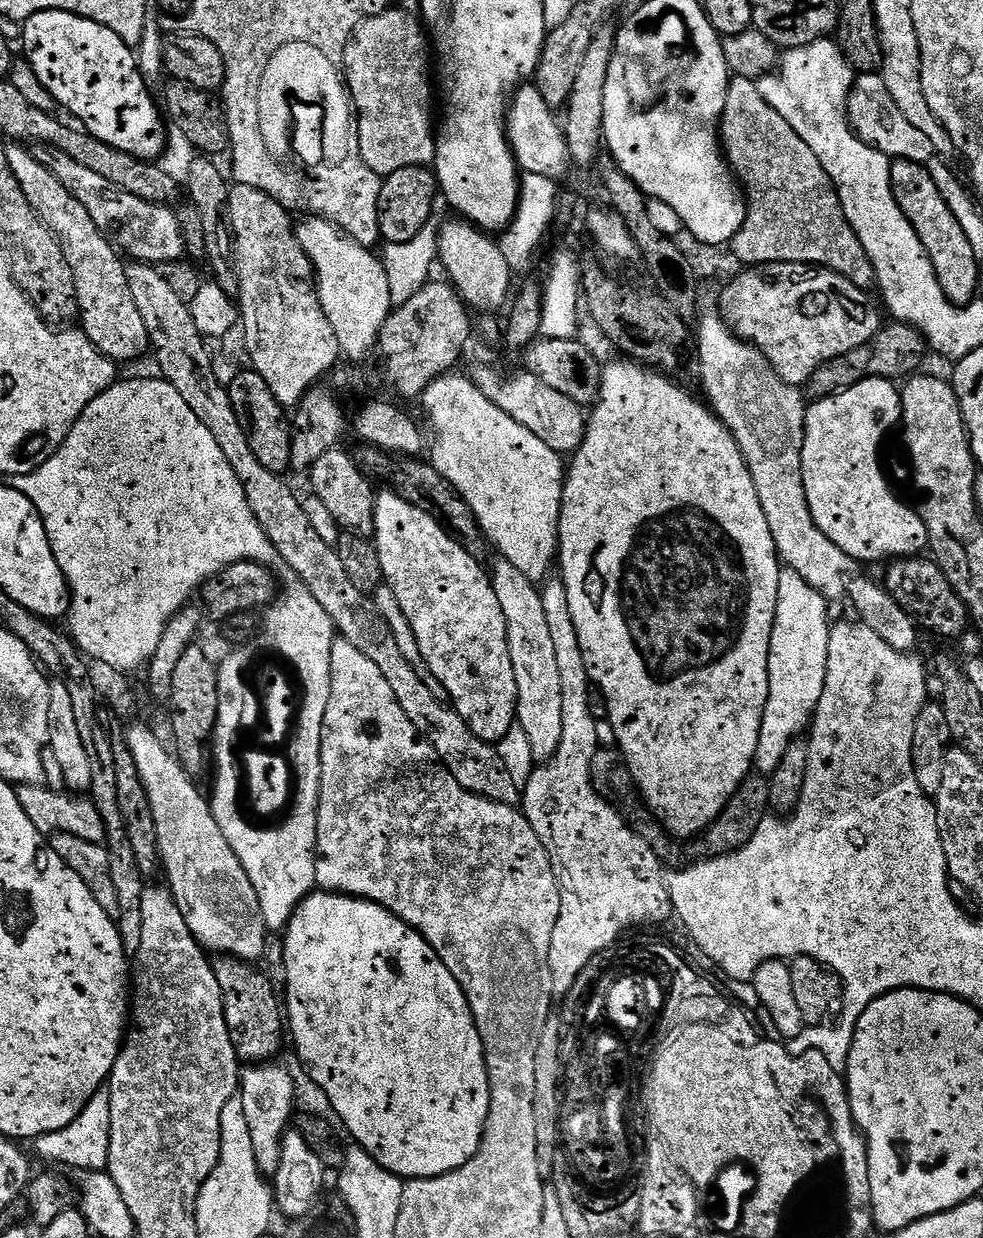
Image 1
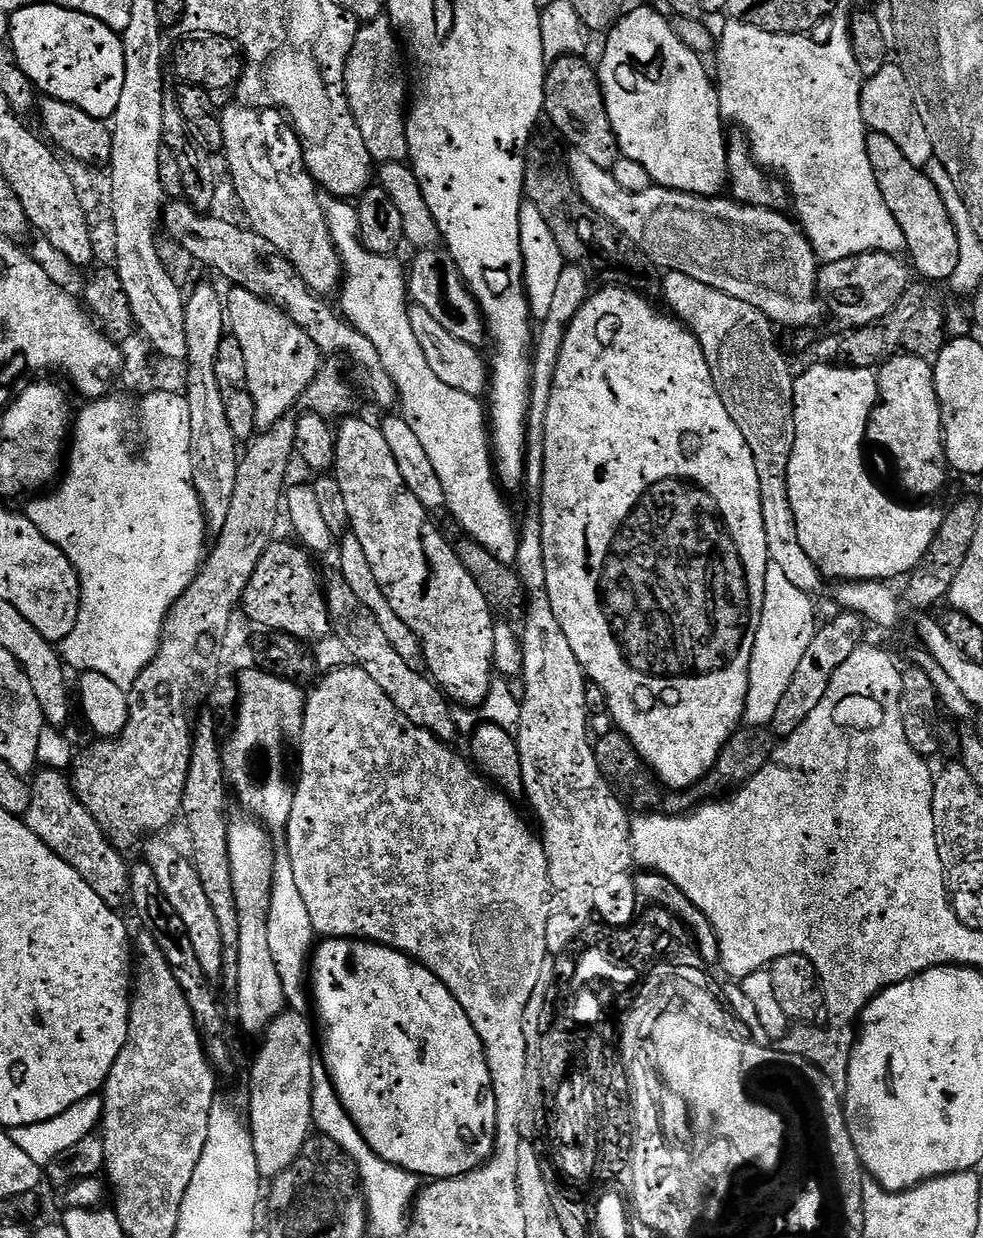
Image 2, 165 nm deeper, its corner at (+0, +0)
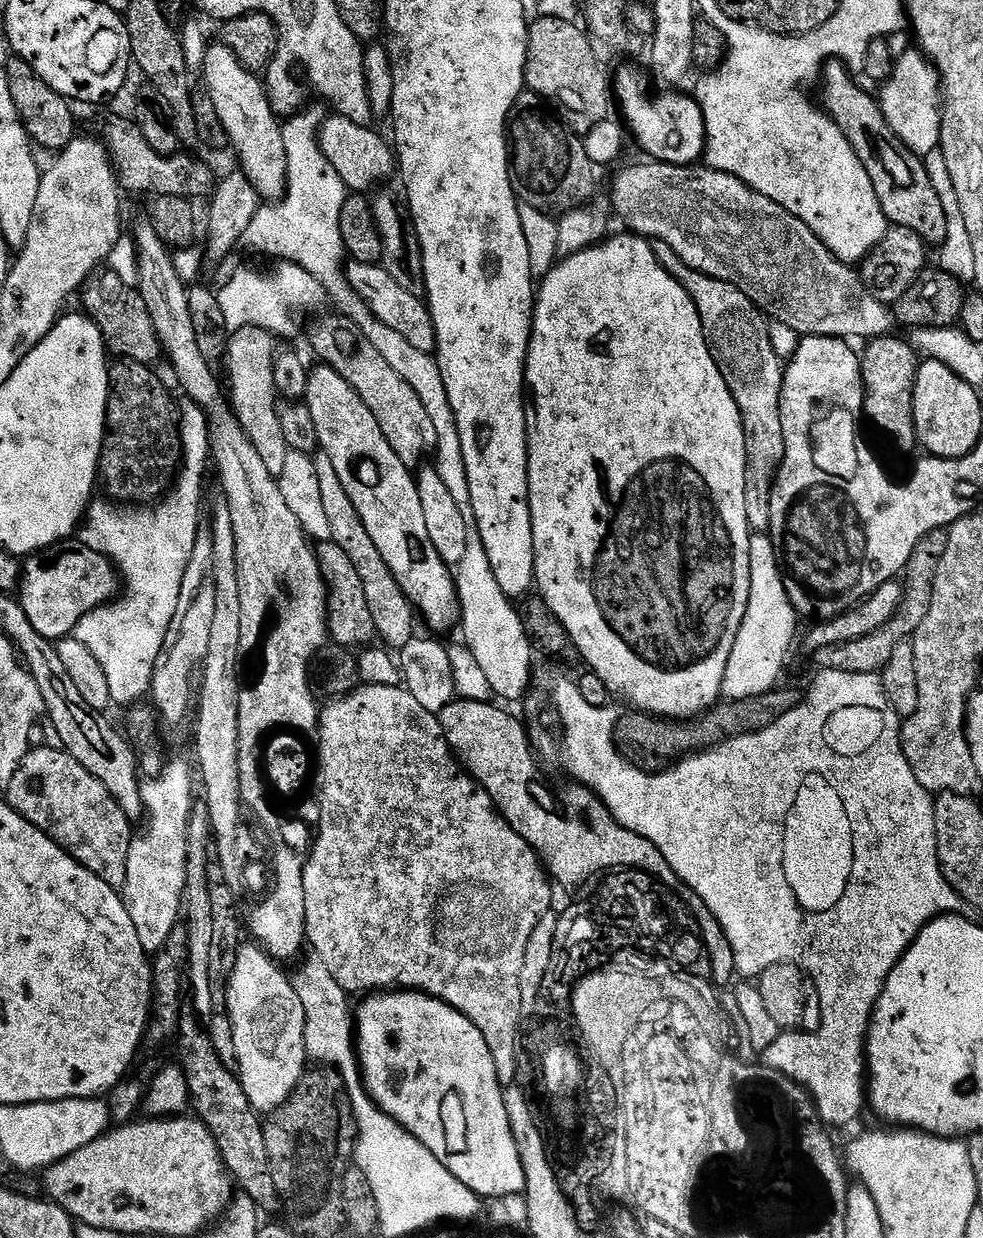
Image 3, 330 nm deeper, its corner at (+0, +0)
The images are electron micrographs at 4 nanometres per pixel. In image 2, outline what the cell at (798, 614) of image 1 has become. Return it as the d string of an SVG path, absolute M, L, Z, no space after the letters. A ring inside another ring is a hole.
M769 563L766 570L766 588L762 602L762 618L758 622L758 634L754 638L754 654L750 658L750 674L746 690L746 706L743 723L750 728L763 728L771 725L774 713L786 694L786 686L794 678L806 648L814 638L818 627L813 597L798 590L786 578L777 564Z

